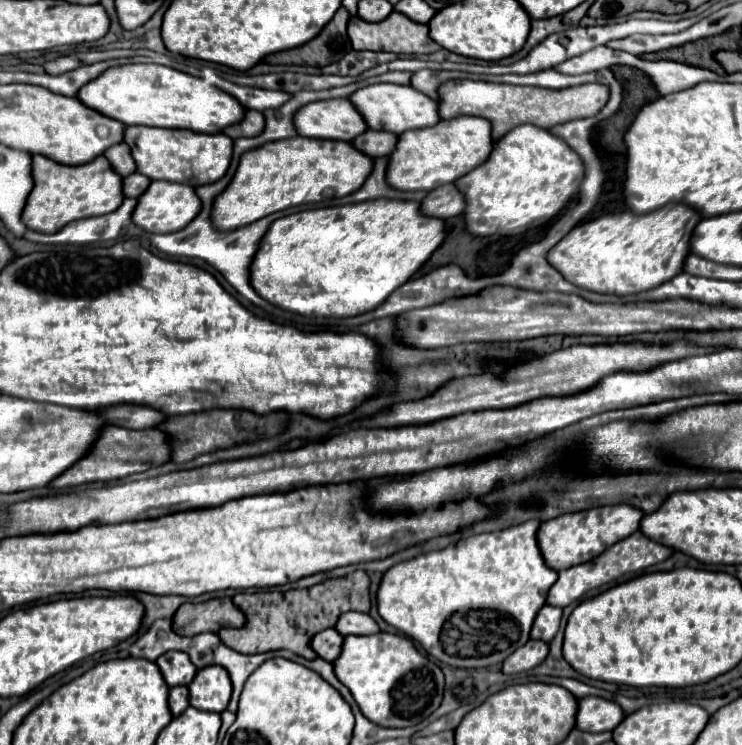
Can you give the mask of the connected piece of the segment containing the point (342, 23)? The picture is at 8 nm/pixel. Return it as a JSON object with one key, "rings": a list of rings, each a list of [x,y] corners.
{"rings":[[[340,8],[334,18],[324,26],[324,30],[306,42],[300,48],[276,52],[270,64],[306,64],[306,66],[326,66],[338,62],[346,52],[352,50],[346,24],[348,24],[348,10]]]}

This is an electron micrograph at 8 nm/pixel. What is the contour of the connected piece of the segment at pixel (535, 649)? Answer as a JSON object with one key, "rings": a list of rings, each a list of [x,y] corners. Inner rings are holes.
{"rings":[[[526,642],[520,650],[516,650],[514,654],[510,654],[504,664],[502,664],[502,672],[504,674],[516,674],[516,672],[524,672],[530,670],[534,666],[538,666],[548,654],[548,644],[546,642]]]}

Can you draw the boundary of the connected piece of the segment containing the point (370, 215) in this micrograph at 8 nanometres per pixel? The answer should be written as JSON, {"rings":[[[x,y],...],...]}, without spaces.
{"rings":[[[380,198],[338,208],[304,210],[278,218],[270,226],[252,262],[252,286],[264,300],[302,316],[358,316],[380,306],[396,288],[408,282],[444,238],[444,220],[420,214],[420,202]]]}

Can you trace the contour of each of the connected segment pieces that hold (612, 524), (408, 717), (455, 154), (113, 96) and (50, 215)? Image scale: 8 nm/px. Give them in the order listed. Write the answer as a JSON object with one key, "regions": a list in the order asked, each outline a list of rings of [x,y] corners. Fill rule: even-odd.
{"regions":[[[[618,504],[618,506],[600,506],[600,508],[582,510],[582,512],[562,514],[554,520],[546,520],[538,528],[538,546],[540,546],[542,558],[546,566],[550,566],[556,572],[590,562],[592,558],[600,556],[608,546],[638,532],[642,516],[644,514],[638,508],[628,504]]],[[[378,632],[372,636],[346,636],[340,656],[332,662],[336,678],[352,692],[362,714],[384,728],[416,726],[442,702],[444,674],[416,650],[410,638]]],[[[458,116],[454,120],[440,120],[432,128],[422,128],[422,130],[408,130],[400,134],[396,150],[390,154],[390,164],[388,164],[388,184],[398,188],[398,190],[434,190],[442,184],[456,182],[476,166],[488,160],[492,152],[492,124],[486,118],[478,116]]],[[[126,64],[108,68],[80,90],[78,98],[94,110],[124,124],[144,124],[160,128],[184,128],[194,132],[222,132],[232,122],[244,118],[244,106],[224,90],[202,78],[178,72],[160,64]]],[[[36,154],[32,170],[34,170],[34,188],[28,196],[28,204],[24,208],[22,220],[28,228],[36,232],[54,234],[72,220],[110,214],[124,200],[124,194],[122,194],[124,178],[112,168],[106,156],[98,156],[88,164],[66,166]]]]}

